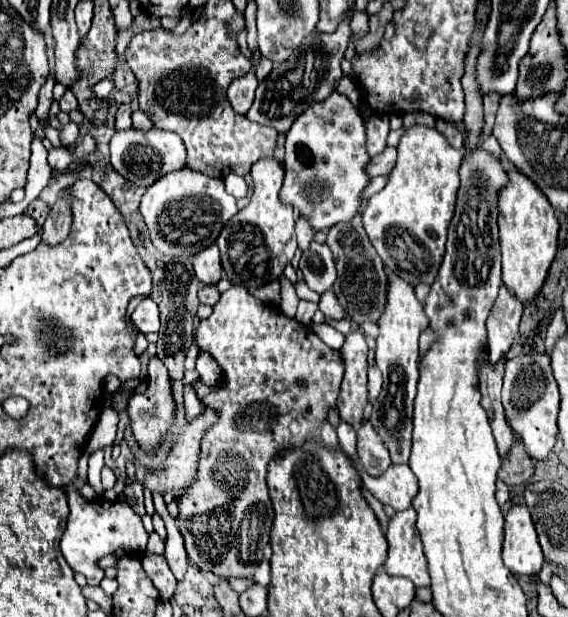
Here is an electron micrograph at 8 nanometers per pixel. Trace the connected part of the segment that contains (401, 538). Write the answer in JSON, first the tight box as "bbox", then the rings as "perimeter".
{"bbox":[383,510,429,588],"perimeter":[[[415,510],[397,512],[387,526],[387,542],[389,542],[389,556],[383,564],[389,576],[405,576],[417,588],[429,586],[429,572],[427,560],[423,554],[421,538],[415,528]]]}

